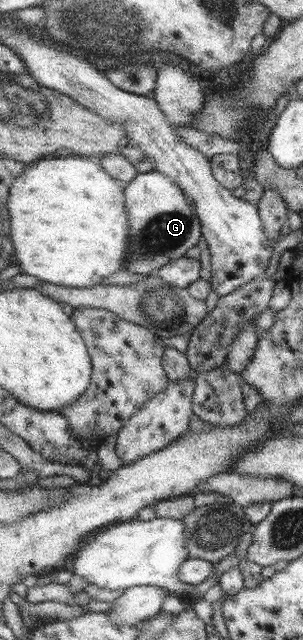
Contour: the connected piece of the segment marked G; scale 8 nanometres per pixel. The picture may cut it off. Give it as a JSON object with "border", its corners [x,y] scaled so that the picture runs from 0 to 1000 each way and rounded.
{"border":[[[498,267],[459,272],[442,284],[419,288],[413,305],[432,350],[432,388],[416,394],[409,422],[475,433],[515,428],[564,408],[607,402],[627,388],[650,386],[673,370],[667,347],[630,327],[617,306],[538,270]]]}

